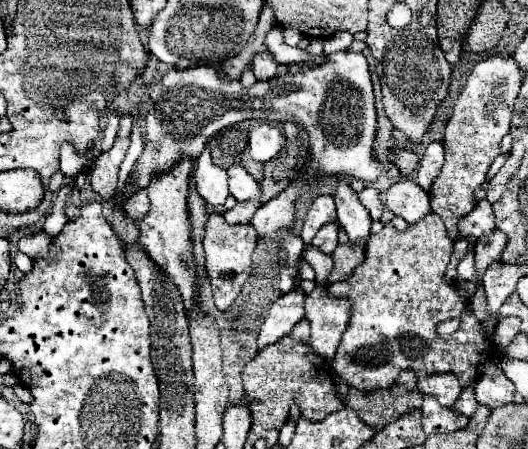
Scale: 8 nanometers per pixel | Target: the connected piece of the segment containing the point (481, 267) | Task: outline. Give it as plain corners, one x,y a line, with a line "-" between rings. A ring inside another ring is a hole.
495,230
487,236
481,236
477,240
477,244
475,244
475,274
479,278
479,288
483,288
483,274
487,272
487,268
493,262
501,260
505,244
507,244
507,236
499,230

